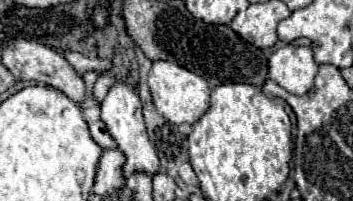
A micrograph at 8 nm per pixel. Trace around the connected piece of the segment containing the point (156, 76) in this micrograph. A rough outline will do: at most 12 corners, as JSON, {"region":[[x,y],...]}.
{"region":[[155,61],[149,89],[171,123],[209,109],[209,83],[185,67]]}

